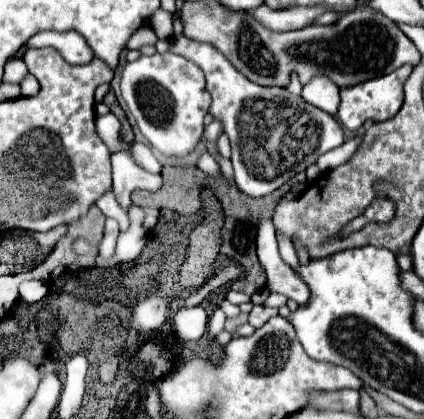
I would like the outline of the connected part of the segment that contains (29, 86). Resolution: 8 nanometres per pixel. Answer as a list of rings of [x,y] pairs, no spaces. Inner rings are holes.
[[[28,74],[24,80],[22,80],[22,96],[36,96],[38,94],[38,80],[32,76],[32,74]]]

